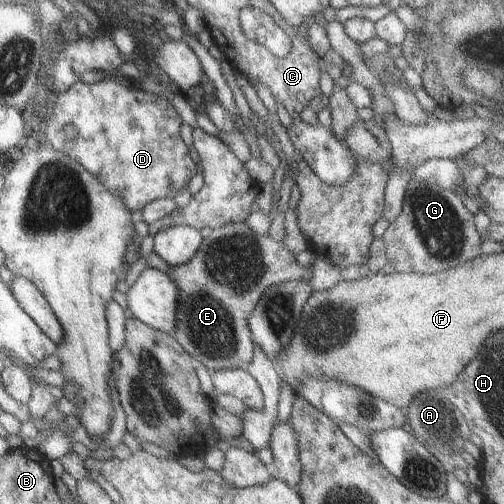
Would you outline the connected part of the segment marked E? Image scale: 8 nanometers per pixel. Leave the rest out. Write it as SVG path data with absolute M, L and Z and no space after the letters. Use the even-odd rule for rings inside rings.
M237 221L211 229L209 236L202 238L191 260L180 265L168 266L166 273L178 290L174 339L189 356L210 372L244 368L252 357L254 347L246 320L257 299L268 286L301 279L309 281L311 267L300 266L295 261L294 254L282 245L281 240L272 240L269 235L255 234L246 222Z

